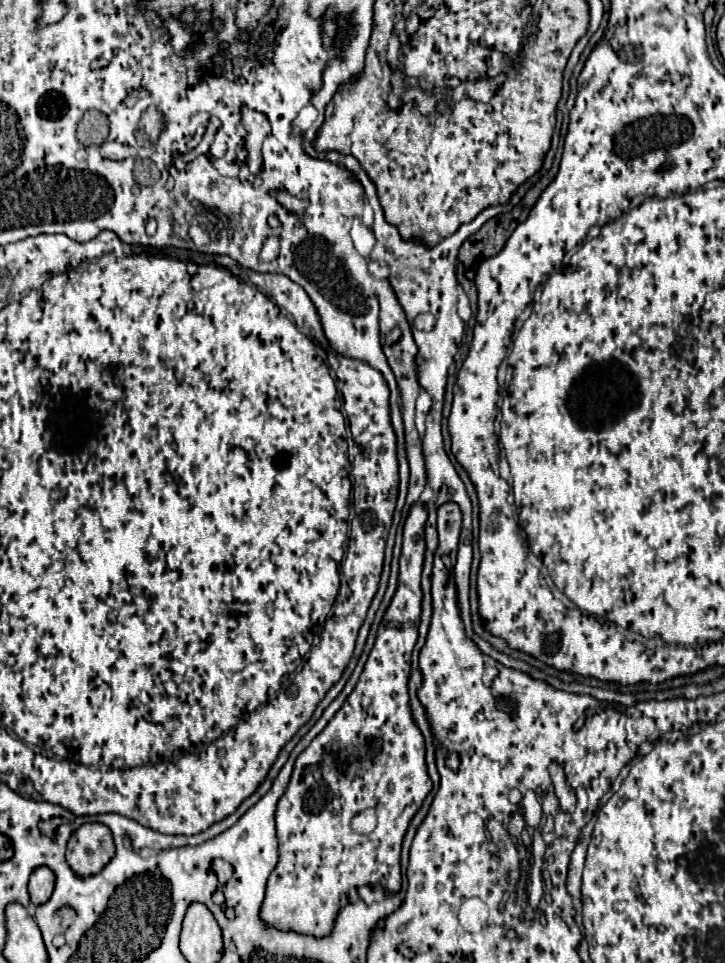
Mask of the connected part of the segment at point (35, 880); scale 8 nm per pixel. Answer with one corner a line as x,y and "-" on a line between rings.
40,866
40,868
36,868
32,872
30,884
28,884
28,892
30,892
30,900
32,900
34,906
44,904
52,896
54,880
56,880
54,872
50,868
46,868
46,866

